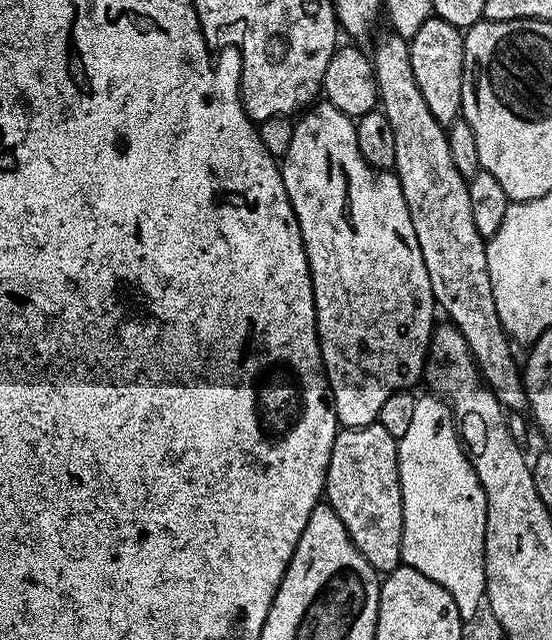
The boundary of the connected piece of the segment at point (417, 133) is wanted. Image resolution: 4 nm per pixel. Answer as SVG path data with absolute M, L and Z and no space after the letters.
M394 33L381 35L371 50L371 58L380 110L385 112L387 121L391 121L391 129L395 129L395 174L411 213L411 225L415 225L415 237L419 237L427 277L431 277L433 302L449 314L446 315L448 322L457 327L463 341L467 341L485 386L501 402L502 408L506 412L524 412L527 406L522 368L519 359L517 363L513 356L514 344L505 334L495 309L491 273L487 273L486 240L476 229L471 215L469 184L459 169L455 169L455 161L451 161L446 128L431 117L431 109L427 109L419 85L415 85L409 40Z

